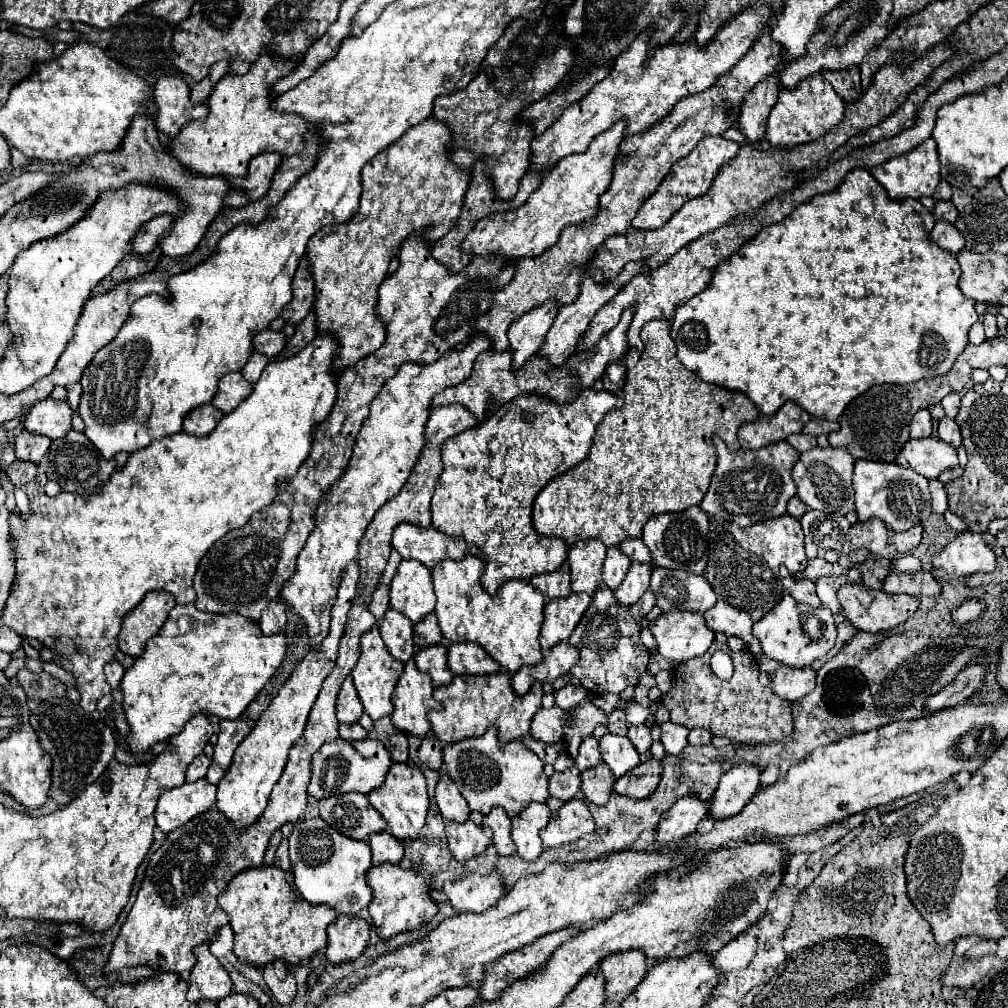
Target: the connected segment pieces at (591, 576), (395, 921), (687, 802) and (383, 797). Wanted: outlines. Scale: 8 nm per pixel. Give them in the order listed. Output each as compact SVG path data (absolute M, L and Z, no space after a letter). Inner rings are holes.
M601 540L577 542L569 548L569 566L571 566L571 588L573 592L595 594L601 584L601 568L605 560L605 544Z
M397 864L371 866L367 872L367 882L373 890L373 902L369 904L369 914L381 938L391 938L399 932L417 930L437 914L437 904L429 896L431 878L421 870L405 870Z
M697 794L681 796L669 812L661 816L655 840L663 846L673 844L697 830L697 824L709 816L709 806Z
M393 762L385 782L381 784L381 788L373 790L369 796L371 806L385 818L389 832L399 838L417 838L421 828L425 826L425 818L427 818L427 810L429 810L429 796L427 796L427 782L423 772L415 766L415 764L401 764L401 762Z

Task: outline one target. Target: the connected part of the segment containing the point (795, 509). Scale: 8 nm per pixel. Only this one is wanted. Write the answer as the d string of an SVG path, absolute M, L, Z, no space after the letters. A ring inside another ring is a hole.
M793 496L793 498L789 500L789 504L787 504L787 514L795 516L795 518L801 518L805 512L807 512L807 506L805 506L797 496Z

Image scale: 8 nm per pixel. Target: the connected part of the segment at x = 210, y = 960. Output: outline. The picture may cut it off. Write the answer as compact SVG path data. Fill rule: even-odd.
M203 942L195 950L197 964L189 978L189 1002L199 1000L221 1000L233 992L233 982L227 974L227 970L219 964L219 960L209 952L209 944Z

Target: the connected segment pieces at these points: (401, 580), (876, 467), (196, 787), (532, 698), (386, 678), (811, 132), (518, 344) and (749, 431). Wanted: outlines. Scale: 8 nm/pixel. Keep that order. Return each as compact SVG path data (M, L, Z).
M401 560L391 582L391 608L405 614L413 624L433 612L431 572L421 562Z
M857 460L855 474L855 510L859 522L867 522L871 518L879 518L885 522L887 528L895 532L909 530L921 520L929 518L931 514L931 494L929 494L929 480L915 470L901 468L899 464L887 462L873 462L873 460Z
M205 778L193 784L185 782L183 786L165 792L159 798L159 804L155 810L155 820L157 820L159 830L167 834L187 824L191 818L213 808L215 792L217 792L217 786L209 784Z
M497 672L491 676L455 676L451 684L435 688L433 698L443 704L443 710L429 710L429 724L437 740L445 744L453 744L465 738L475 738L485 734L489 726L495 726L499 730L497 738L501 744L507 744L511 740L519 740L529 732L531 718L541 708L541 682L535 682L531 690L521 698L513 692L509 674Z
M373 626L367 634L361 636L361 656L359 656L357 666L351 672L355 688L357 688L357 694L359 694L359 700L361 700L363 708L365 708L365 714L369 714L373 720L389 716L393 712L391 694L393 694L395 684L397 684L401 674L403 674L403 664L399 660L395 660L387 652L387 648L385 648L385 644L383 644L383 640L379 636L377 626Z
M815 74L801 80L791 90L783 88L779 92L779 100L767 118L765 136L769 138L773 148L813 142L819 140L831 126L837 126L837 122L841 122L843 118L843 112L845 112L845 100L833 90L833 86L821 74Z
M549 300L529 310L527 314L521 316L521 320L509 326L507 338L509 338L509 348L513 352L513 370L521 368L539 350L547 330L553 324L557 310L559 310L557 302Z
M785 402L773 416L759 416L755 424L745 424L739 430L739 444L743 450L759 450L801 432L809 420L811 416L805 410L793 402Z

